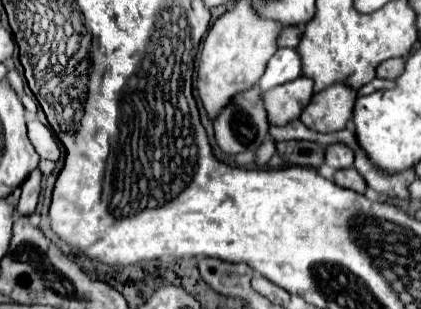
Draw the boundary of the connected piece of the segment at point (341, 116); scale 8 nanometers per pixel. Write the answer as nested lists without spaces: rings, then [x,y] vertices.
[[[335,83],[323,89],[321,93],[315,93],[299,119],[303,119],[305,127],[311,127],[313,131],[319,133],[341,131],[353,117],[355,97],[357,97],[355,89]]]

